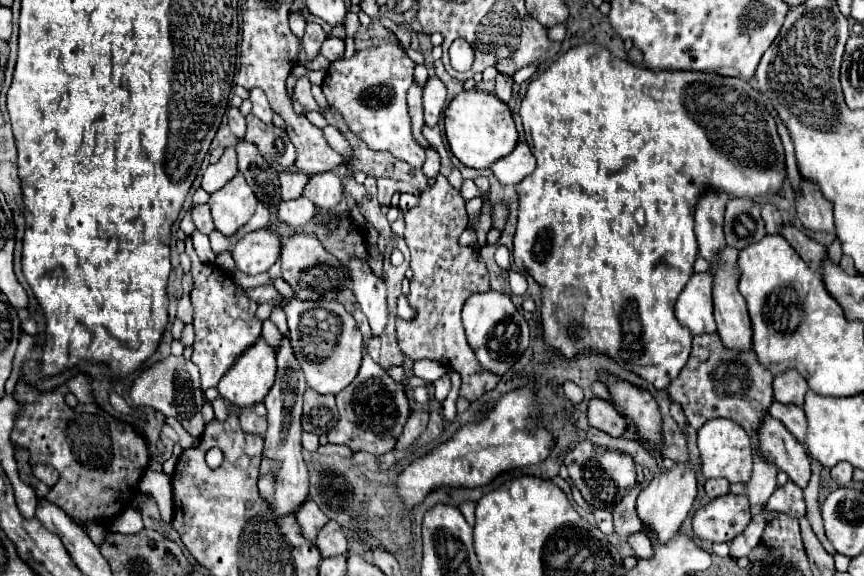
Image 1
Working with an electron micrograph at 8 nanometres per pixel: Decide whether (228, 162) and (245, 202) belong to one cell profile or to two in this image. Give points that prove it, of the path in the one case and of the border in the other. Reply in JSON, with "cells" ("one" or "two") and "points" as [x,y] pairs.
{"cells":"two","points":[[210,195],[217,192],[217,190],[223,188],[223,186],[225,186],[225,184],[227,184],[229,180],[232,180],[238,174],[238,172]]}

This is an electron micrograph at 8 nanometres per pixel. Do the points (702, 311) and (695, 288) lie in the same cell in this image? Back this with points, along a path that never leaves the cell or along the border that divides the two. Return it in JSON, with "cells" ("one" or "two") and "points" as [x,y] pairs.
{"cells":"one","points":[[698,299]]}

